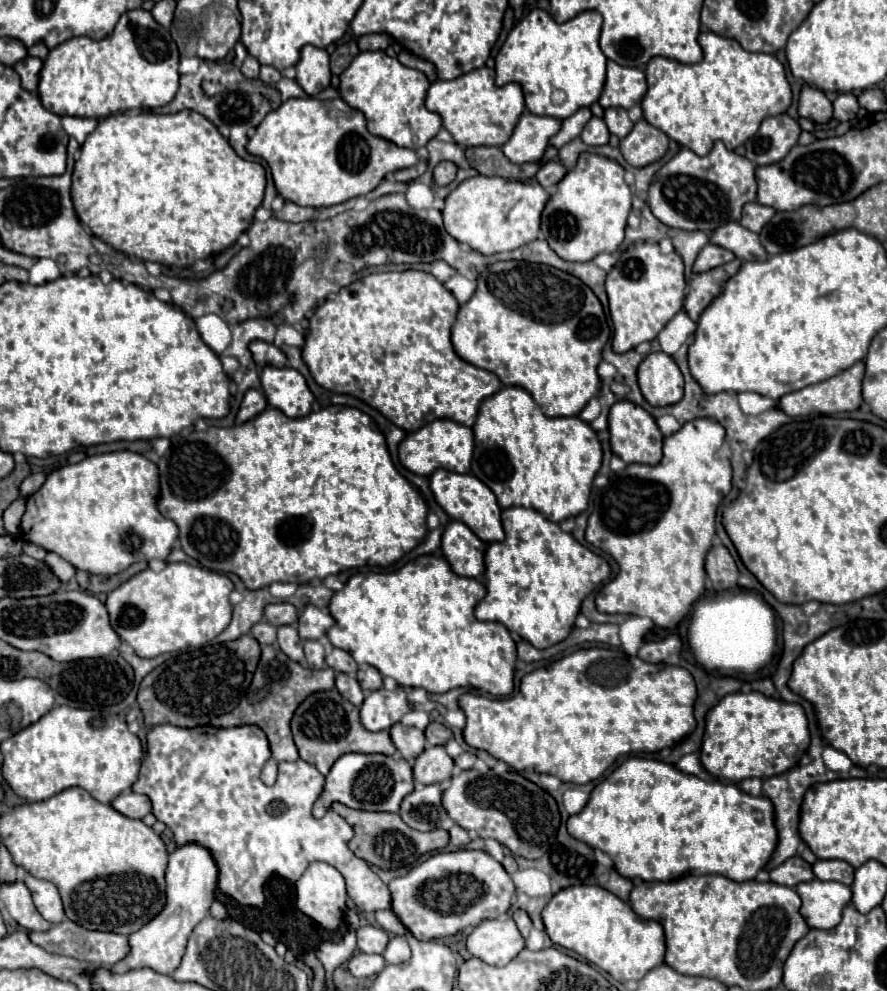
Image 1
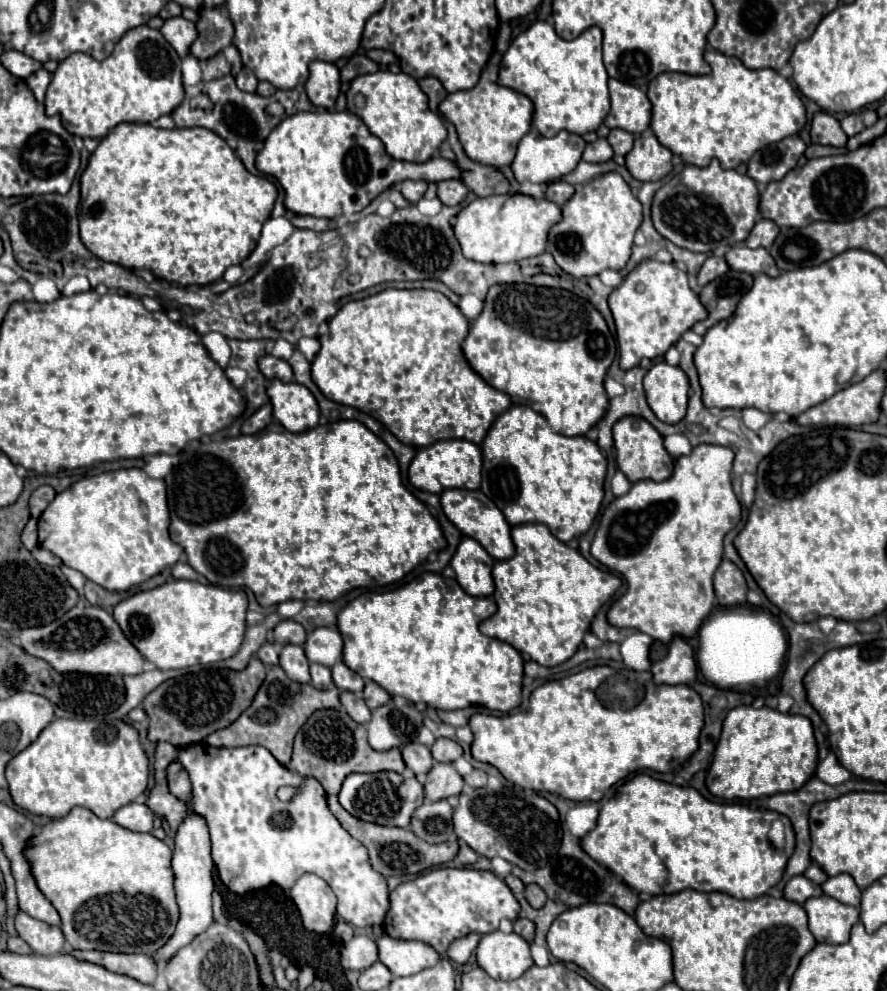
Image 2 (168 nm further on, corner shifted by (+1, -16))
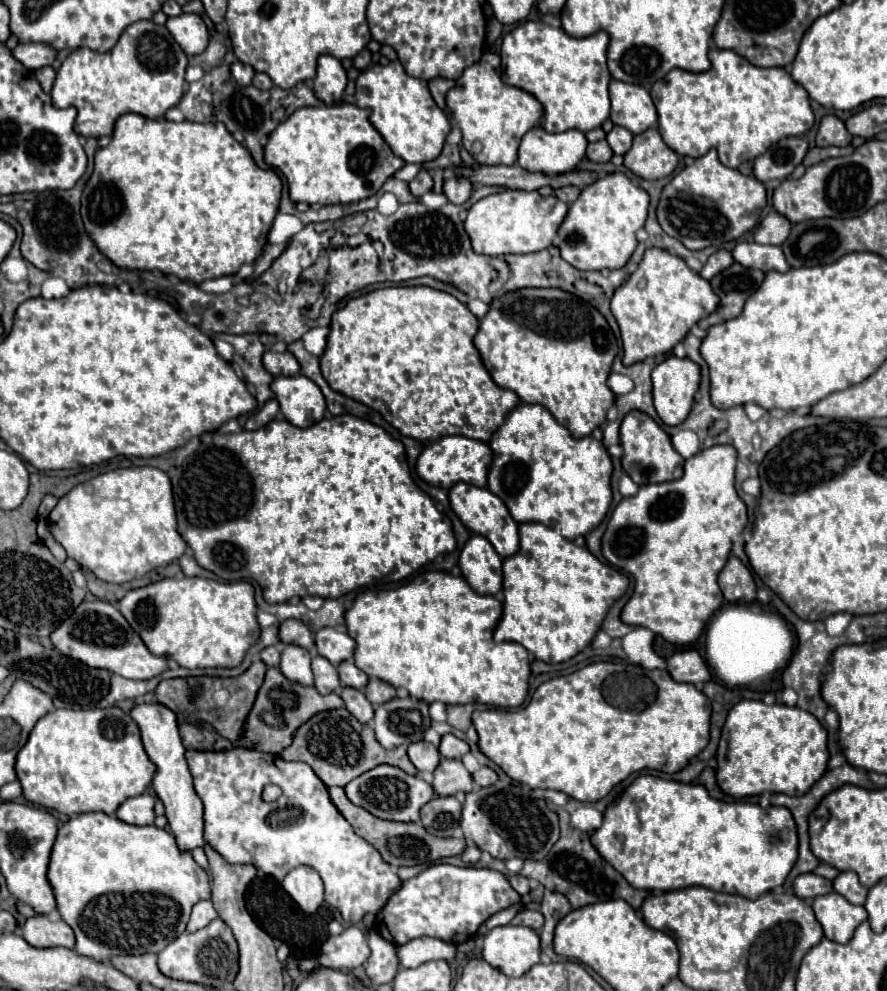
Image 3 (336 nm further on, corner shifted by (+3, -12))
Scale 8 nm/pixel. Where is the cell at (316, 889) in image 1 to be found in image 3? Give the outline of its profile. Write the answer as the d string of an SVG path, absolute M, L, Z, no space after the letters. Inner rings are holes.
M310 866L292 868L282 880L282 888L306 914L314 914L324 900L324 884L318 872Z

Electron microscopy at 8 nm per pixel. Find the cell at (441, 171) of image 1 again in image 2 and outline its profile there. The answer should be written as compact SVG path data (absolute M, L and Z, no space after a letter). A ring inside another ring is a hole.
M452 178L452 180L442 180L442 182L438 182L438 198L440 198L440 202L446 204L446 206L456 206L456 204L460 204L460 202L464 200L466 192L468 192L468 188L464 186L462 180Z

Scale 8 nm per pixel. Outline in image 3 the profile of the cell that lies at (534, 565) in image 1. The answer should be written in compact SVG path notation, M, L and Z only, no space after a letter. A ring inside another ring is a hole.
M520 524L520 552L504 558L504 614L494 640L518 642L548 664L566 662L594 640L610 606L628 584L626 574L600 562L588 548L576 546L544 524Z

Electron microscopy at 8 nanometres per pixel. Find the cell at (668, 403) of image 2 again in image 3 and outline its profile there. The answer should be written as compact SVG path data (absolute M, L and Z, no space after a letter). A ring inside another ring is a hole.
M670 356L664 362L660 362L654 372L652 372L652 382L654 382L654 406L656 412L660 416L660 420L668 426L678 426L686 420L692 402L694 402L694 394L700 388L700 366L696 362L692 362L690 358L676 358Z

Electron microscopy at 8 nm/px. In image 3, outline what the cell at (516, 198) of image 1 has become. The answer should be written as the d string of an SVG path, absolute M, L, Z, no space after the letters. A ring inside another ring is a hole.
M504 190L500 194L486 196L478 200L464 222L464 228L472 240L474 252L486 256L502 254L528 254L552 246L560 224L568 214L568 204L552 196L540 196L538 192L524 190Z

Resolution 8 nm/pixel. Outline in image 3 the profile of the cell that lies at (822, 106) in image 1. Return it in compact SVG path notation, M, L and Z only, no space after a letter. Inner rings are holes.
M824 116L818 134L816 134L816 146L848 146L852 142L852 134L846 130L844 122L836 116Z

